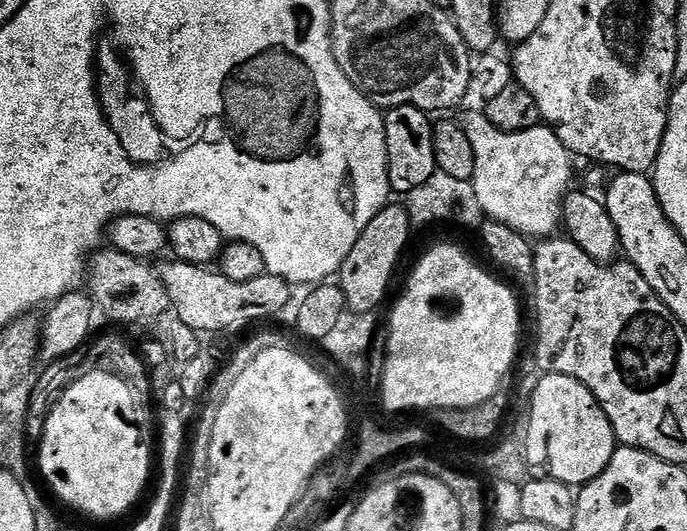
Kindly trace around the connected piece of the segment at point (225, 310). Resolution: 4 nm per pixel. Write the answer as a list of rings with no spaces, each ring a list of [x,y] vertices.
[[[169,259],[169,264],[159,265],[160,281],[166,286],[171,307],[182,323],[195,332],[236,332],[255,320],[268,320],[276,316],[292,300],[293,285],[280,276],[263,275],[248,282],[226,278],[223,271],[185,260]]]

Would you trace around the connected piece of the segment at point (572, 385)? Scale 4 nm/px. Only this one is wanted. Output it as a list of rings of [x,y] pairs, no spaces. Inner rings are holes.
[[[562,374],[540,376],[538,390],[534,390],[530,405],[530,436],[533,441],[544,440],[544,460],[548,463],[547,475],[564,484],[583,486],[598,478],[614,458],[618,441],[608,415],[594,398],[594,394],[582,382]]]

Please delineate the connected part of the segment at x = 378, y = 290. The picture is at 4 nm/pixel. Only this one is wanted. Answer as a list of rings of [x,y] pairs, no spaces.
[[[392,202],[372,219],[366,230],[362,230],[354,250],[350,250],[338,273],[338,283],[344,292],[348,312],[376,312],[379,309],[379,304],[388,296],[388,287],[400,264],[400,255],[412,236],[412,224],[414,217],[409,209],[403,203]]]

